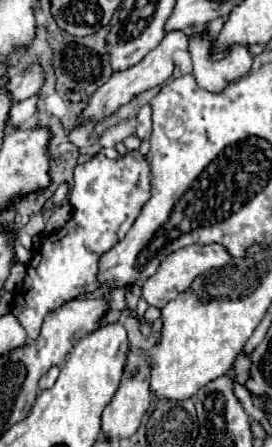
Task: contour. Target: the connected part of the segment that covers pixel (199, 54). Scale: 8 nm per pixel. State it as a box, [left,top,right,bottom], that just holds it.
[189,34,253,92]

